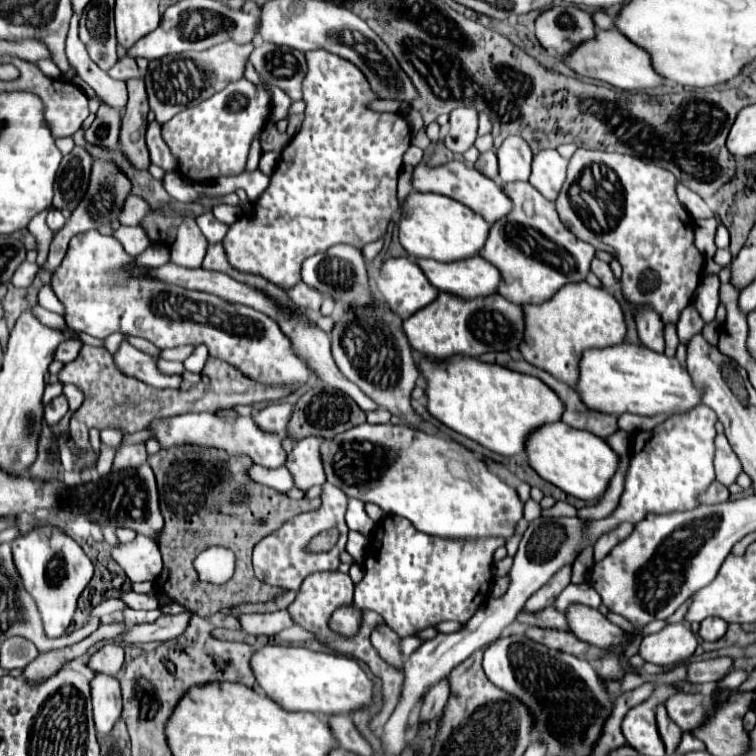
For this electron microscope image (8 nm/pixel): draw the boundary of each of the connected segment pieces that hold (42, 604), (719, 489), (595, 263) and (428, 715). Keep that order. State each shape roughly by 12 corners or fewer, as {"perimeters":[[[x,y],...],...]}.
{"perimeters":[[[52,526],[12,542],[46,636],[60,638],[94,566]],[[720,482],[708,488],[702,504],[720,504],[730,498],[728,488]],[[600,258],[592,260],[590,270],[600,278],[604,288],[614,284],[614,274]],[[442,678],[424,696],[420,722],[444,710],[450,682]]]}

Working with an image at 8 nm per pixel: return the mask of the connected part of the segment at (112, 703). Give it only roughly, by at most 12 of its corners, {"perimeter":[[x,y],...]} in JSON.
{"perimeter":[[96,674],[92,684],[98,734],[110,734],[122,714],[120,684]]}

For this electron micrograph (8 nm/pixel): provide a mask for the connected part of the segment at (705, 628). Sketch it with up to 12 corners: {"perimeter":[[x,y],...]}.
{"perimeter":[[722,618],[700,622],[700,638],[716,642],[726,634]]}

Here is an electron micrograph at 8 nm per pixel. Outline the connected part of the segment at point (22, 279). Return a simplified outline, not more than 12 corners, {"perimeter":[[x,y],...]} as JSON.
{"perimeter":[[24,260],[12,284],[26,288],[38,274],[38,264]]}

